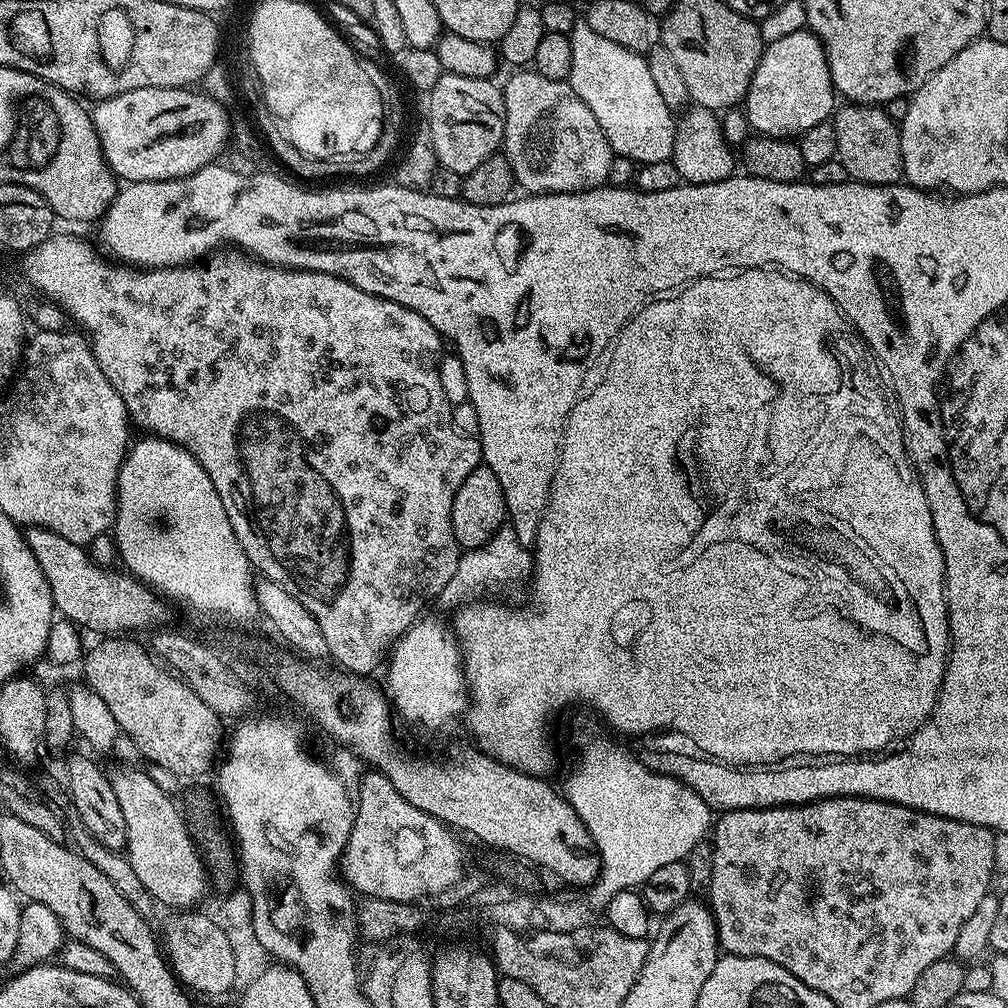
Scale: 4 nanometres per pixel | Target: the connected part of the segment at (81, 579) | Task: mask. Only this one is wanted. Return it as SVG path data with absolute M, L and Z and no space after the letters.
M29 527L26 539L38 566L42 566L42 574L46 574L52 607L63 619L84 630L104 632L100 634L132 634L135 628L163 625L160 623L167 618L169 605L135 576L95 564L81 545L54 534L54 530Z

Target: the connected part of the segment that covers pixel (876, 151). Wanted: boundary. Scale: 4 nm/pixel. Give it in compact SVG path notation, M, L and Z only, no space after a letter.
M849 103L844 107L841 107L834 116L836 125L836 159L842 162L842 166L846 166L846 174L849 181L858 184L901 183L904 174L904 163L902 162L902 142L900 141L900 129L897 121L895 119L892 121L884 113L887 111L880 106Z

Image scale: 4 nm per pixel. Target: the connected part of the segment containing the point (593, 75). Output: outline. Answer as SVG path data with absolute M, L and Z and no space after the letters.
M584 20L576 22L568 37L573 55L569 84L598 118L613 153L639 165L671 159L676 122L651 77L645 57L600 36Z

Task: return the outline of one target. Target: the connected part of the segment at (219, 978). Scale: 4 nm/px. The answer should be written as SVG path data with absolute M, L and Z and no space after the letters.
M203 911L182 912L166 928L166 954L177 979L187 989L204 994L222 994L235 987L234 954L220 927Z

